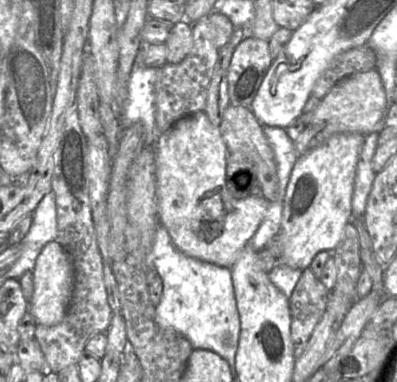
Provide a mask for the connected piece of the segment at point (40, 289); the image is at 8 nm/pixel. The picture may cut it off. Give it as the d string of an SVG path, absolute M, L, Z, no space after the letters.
M54 240L43 247L36 259L32 275L34 292L29 301L28 311L35 318L38 325L57 325L66 314L74 283L73 264L66 250L59 242Z

